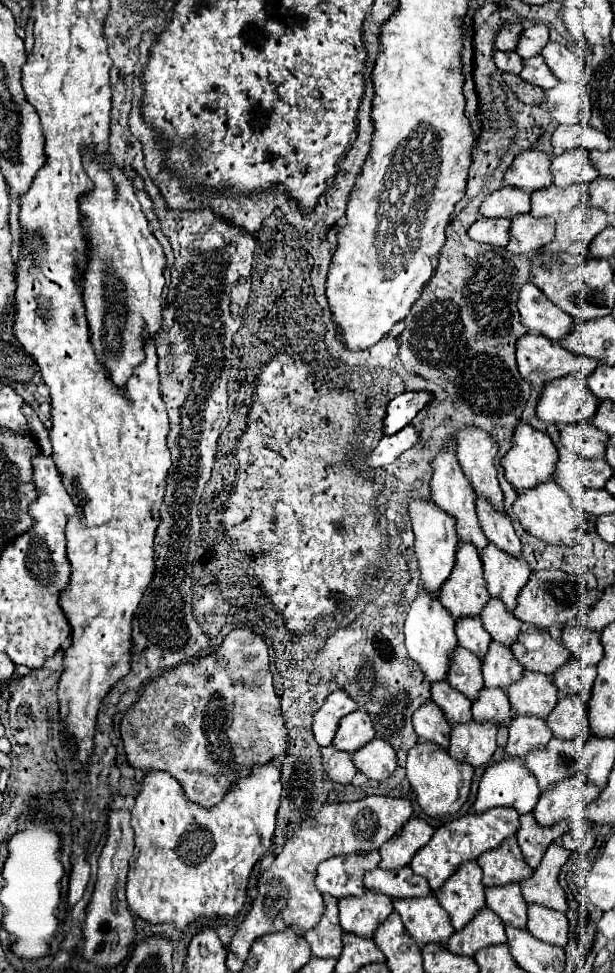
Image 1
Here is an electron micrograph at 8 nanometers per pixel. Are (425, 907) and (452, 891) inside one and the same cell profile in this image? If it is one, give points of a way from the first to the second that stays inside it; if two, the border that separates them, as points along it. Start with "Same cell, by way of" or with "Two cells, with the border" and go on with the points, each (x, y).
Two cells, with the border (434, 894), (439, 904), (449, 913), (451, 924), (456, 931)

